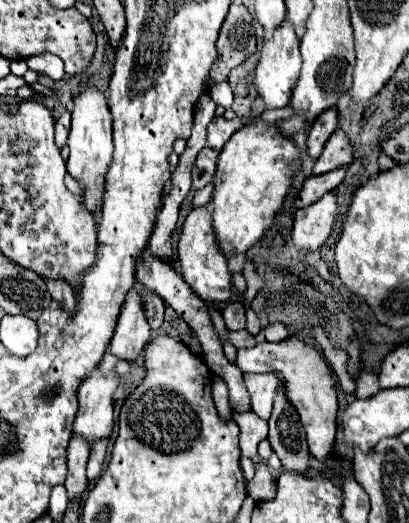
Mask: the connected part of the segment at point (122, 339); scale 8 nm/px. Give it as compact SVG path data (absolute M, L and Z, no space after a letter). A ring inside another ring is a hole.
M129 290L125 302L121 306L117 328L111 338L111 352L127 362L135 360L137 354L147 346L151 340L151 328L147 324L147 316L143 310L143 302L139 292Z

